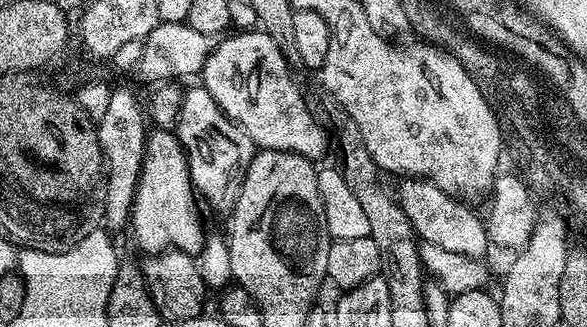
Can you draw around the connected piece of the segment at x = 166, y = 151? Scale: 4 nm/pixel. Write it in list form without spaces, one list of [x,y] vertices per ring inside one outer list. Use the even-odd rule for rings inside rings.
[[[153,129],[146,140],[140,183],[136,185],[136,199],[132,202],[130,230],[136,233],[140,246],[156,256],[171,248],[183,254],[199,255],[206,243],[204,226],[196,211],[197,191],[188,171],[188,157],[170,130]]]

